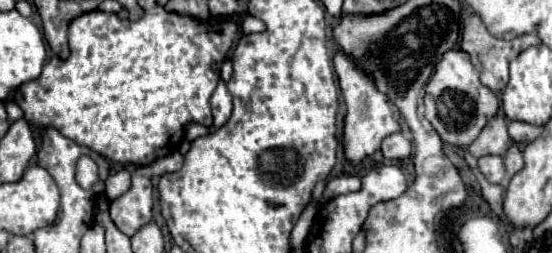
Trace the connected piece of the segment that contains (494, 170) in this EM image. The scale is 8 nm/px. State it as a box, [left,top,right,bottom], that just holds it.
[478,156,506,184]

